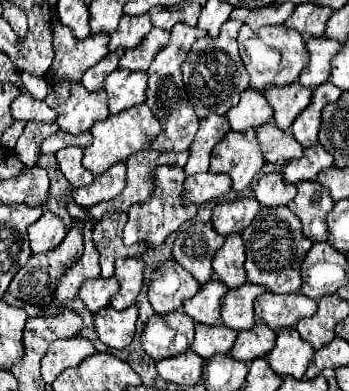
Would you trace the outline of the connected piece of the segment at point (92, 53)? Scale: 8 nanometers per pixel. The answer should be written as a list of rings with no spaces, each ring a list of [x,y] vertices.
[[[55,20],[52,22],[52,37],[55,60],[51,70],[59,80],[67,78],[69,82],[79,82],[87,68],[95,66],[109,54],[107,34],[77,40],[67,26]]]

